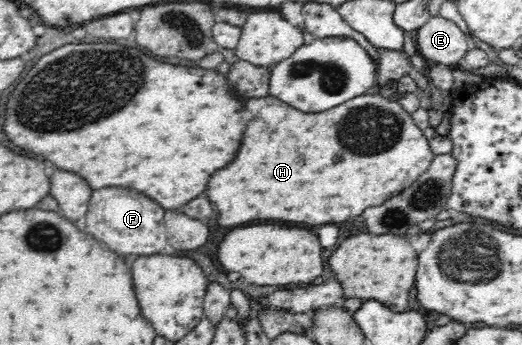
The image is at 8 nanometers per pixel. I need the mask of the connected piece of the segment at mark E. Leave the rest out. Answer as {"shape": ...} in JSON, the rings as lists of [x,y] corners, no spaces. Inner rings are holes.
{"shape":[[[442,16],[431,18],[416,31],[416,46],[420,59],[436,62],[436,65],[460,66],[468,51],[467,35],[454,22]]]}

